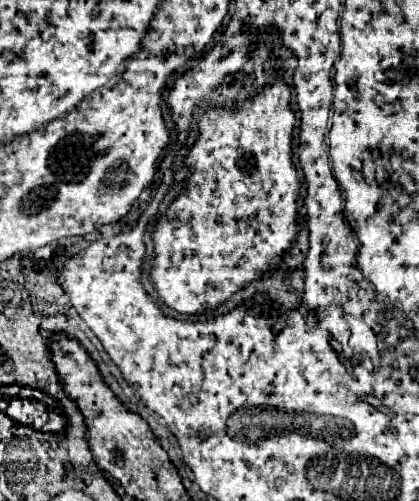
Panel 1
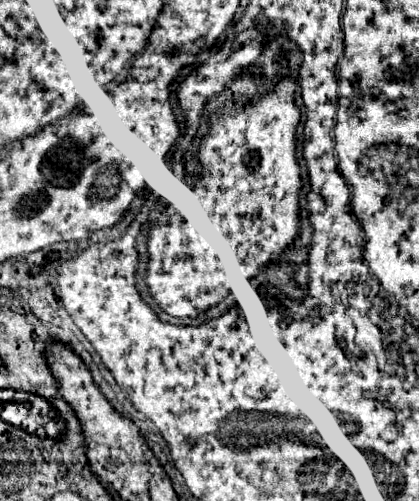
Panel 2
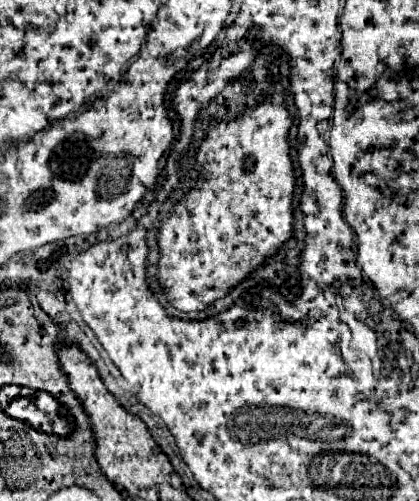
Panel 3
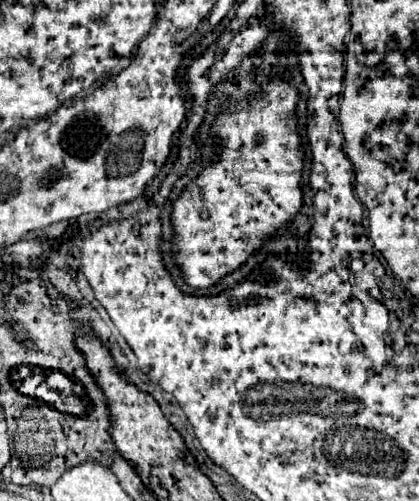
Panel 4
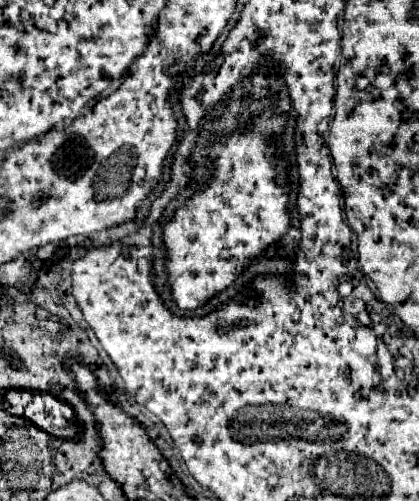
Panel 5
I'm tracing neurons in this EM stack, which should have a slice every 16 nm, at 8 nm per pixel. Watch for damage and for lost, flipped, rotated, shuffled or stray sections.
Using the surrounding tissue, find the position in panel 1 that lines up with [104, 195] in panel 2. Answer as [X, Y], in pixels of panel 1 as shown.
[113, 189]

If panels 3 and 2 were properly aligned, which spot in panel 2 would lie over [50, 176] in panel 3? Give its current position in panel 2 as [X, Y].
[43, 181]

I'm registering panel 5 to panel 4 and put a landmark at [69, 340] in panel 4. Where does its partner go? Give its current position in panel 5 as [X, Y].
[57, 362]

